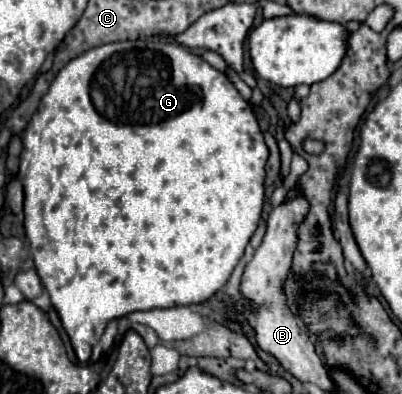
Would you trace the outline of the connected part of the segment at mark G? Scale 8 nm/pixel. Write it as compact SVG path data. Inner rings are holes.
M139 38L103 44L83 52L59 70L57 78L49 86L49 92L41 98L37 114L31 118L23 133L18 177L24 190L23 227L26 242L33 252L35 270L41 278L41 284L51 296L51 304L57 310L81 364L91 358L93 346L99 342L107 322L113 318L135 310L207 302L217 290L225 286L259 224L265 198L265 162L269 156L263 133L248 102L241 98L231 80L223 72L217 72L213 66L209 66L201 56L188 50L191 49L167 38Z

